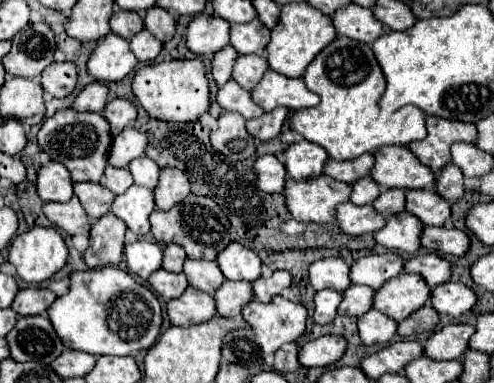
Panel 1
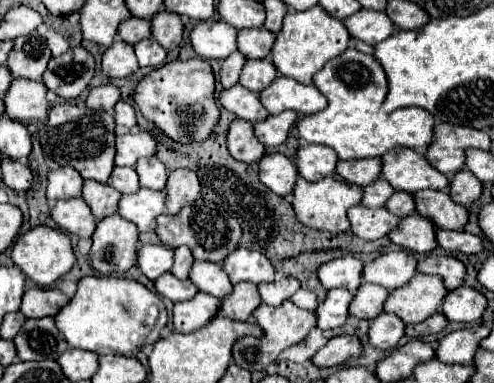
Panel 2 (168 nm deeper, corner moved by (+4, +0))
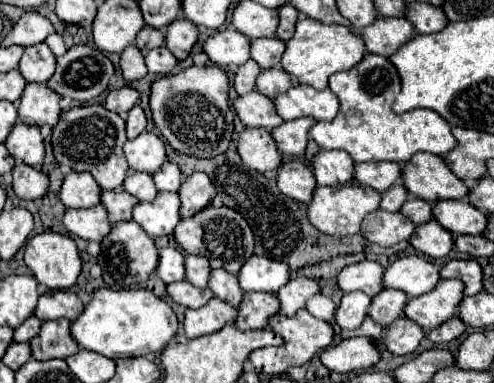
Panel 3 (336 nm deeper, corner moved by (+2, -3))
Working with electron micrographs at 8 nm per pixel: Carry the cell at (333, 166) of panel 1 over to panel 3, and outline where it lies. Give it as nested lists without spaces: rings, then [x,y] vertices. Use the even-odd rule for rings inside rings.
[[[364,162],[354,166],[354,178],[360,184],[368,184],[378,192],[386,192],[402,178],[402,166],[398,162]]]

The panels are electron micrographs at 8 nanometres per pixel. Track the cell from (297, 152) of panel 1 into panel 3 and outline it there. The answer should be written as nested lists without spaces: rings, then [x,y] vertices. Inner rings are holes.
[[[320,150],[312,166],[320,186],[338,186],[354,178],[354,160],[344,150]]]

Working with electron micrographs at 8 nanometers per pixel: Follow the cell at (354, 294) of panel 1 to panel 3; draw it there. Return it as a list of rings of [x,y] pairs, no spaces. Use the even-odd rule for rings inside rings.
[[[386,288],[376,298],[372,298],[368,314],[374,322],[378,322],[382,326],[390,326],[394,320],[404,316],[404,306],[408,304],[408,300],[410,298],[404,292]]]

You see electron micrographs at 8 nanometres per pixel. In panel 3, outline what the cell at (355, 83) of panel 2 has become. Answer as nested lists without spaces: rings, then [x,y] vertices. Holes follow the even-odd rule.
[[[376,54],[366,58],[352,70],[332,74],[330,90],[340,98],[340,112],[332,122],[316,122],[310,136],[322,150],[346,150],[354,162],[396,160],[404,164],[416,152],[448,154],[456,148],[450,124],[434,110],[418,108],[396,114],[392,104],[400,92],[400,76],[390,60]]]

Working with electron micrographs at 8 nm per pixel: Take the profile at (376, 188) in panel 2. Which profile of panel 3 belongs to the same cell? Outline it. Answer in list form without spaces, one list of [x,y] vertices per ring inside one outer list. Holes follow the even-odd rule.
[[[396,184],[388,192],[382,194],[380,208],[388,210],[388,212],[398,212],[406,200],[408,200],[408,190],[402,184]]]

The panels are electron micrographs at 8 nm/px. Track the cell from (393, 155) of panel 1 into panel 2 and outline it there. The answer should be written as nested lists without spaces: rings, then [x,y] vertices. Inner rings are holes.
[[[398,147],[382,155],[382,179],[390,181],[394,189],[408,193],[448,187],[446,175],[428,165],[422,153],[406,147]]]

